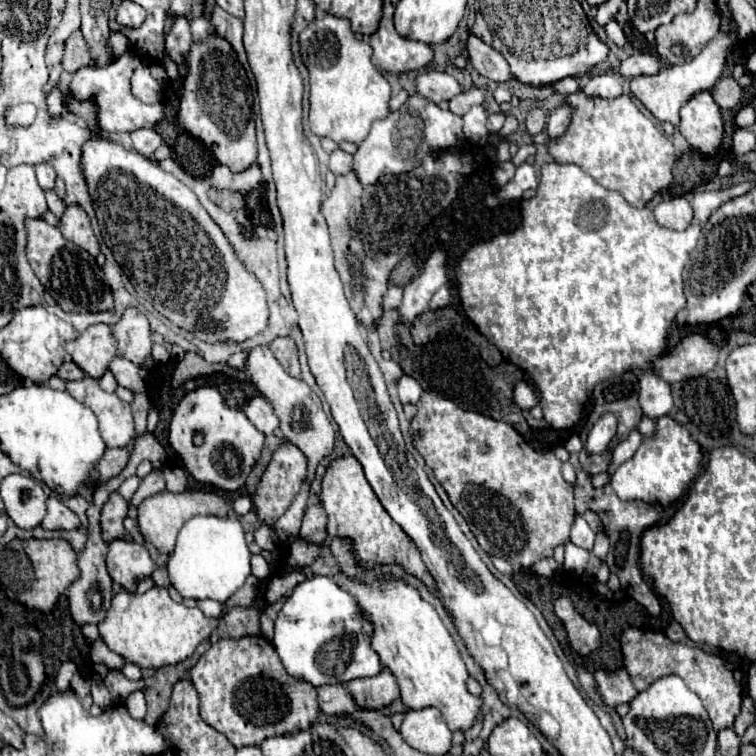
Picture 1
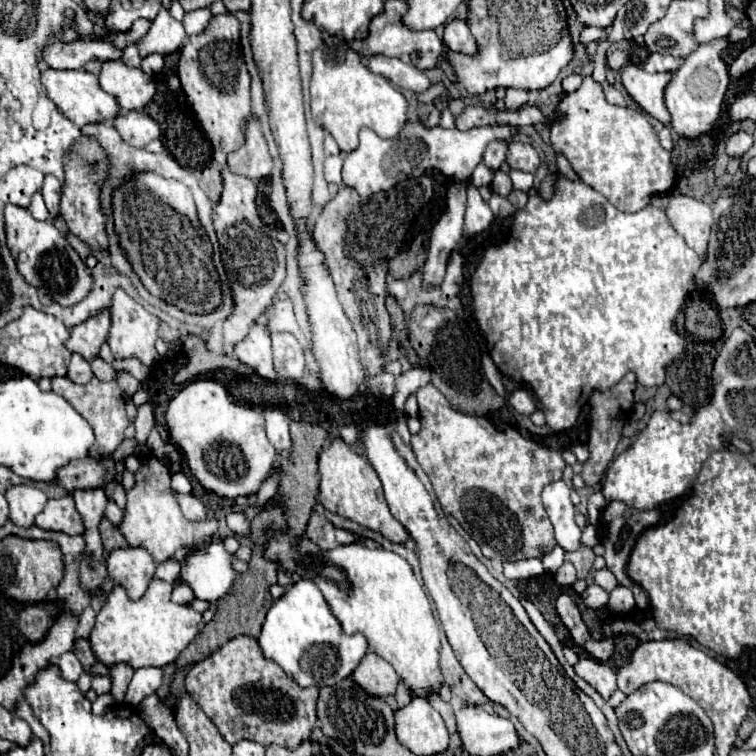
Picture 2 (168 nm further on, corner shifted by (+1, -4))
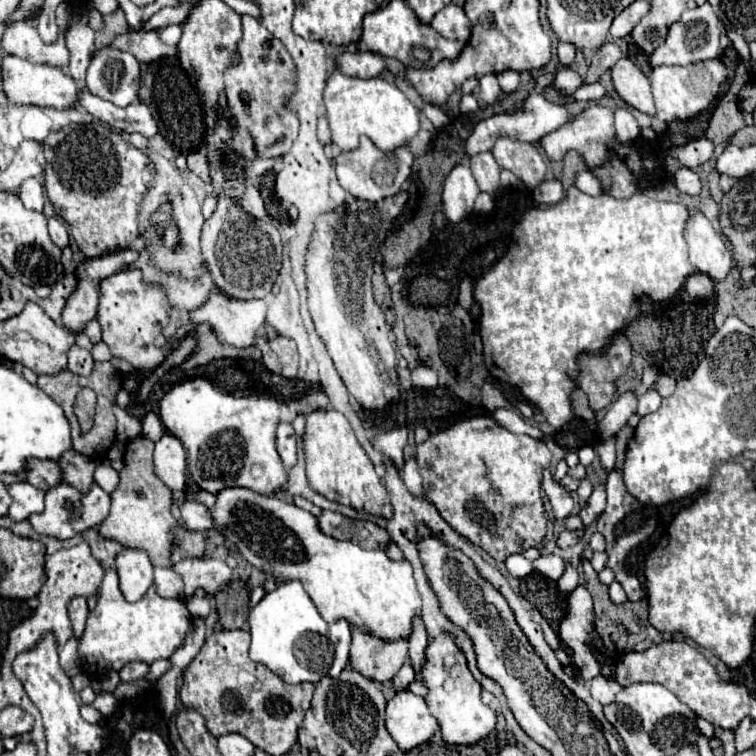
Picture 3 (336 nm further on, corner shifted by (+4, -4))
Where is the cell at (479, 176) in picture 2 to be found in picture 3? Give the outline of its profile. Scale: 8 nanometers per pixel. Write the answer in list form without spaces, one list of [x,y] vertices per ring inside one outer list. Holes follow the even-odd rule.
[[[458,164],[454,170],[448,174],[444,192],[442,192],[442,212],[450,222],[460,222],[464,220],[472,208],[474,208],[474,198],[478,196],[478,186],[476,180],[470,172],[468,166]]]

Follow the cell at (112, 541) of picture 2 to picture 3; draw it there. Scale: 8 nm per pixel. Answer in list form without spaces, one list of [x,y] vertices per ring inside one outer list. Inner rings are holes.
[[[90,528],[86,534],[84,534],[86,542],[90,544],[90,550],[92,550],[92,556],[104,566],[104,568],[116,568],[116,554],[122,550],[122,546],[118,542],[110,542],[110,540],[104,540],[98,536],[98,530],[96,528]]]

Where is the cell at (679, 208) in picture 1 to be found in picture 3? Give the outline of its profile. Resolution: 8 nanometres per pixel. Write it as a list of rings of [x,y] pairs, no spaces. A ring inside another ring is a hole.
[[[694,210],[694,216],[688,222],[686,228],[686,242],[690,246],[690,262],[694,264],[694,268],[702,274],[708,274],[712,280],[724,280],[730,270],[734,268],[734,260],[732,260],[732,252],[726,248],[724,240],[716,234],[716,230],[712,228],[712,224],[706,220],[706,216],[698,210]]]

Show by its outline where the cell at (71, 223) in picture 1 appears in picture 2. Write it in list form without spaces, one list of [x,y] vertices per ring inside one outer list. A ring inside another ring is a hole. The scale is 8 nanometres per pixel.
[[[81,136],[65,164],[65,184],[61,192],[61,216],[67,222],[69,230],[85,242],[93,250],[107,248],[107,234],[105,234],[105,216],[99,210],[99,186],[107,176],[107,158],[103,148],[95,142],[95,138]]]

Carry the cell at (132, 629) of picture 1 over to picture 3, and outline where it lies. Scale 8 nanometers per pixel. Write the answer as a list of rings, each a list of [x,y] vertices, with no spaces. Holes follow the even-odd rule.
[[[106,570],[98,590],[98,602],[90,610],[84,634],[78,642],[82,672],[90,678],[102,678],[106,670],[122,670],[134,660],[152,664],[154,660],[170,658],[174,648],[182,644],[182,636],[190,630],[190,624],[192,618],[182,600],[162,598],[152,586],[142,600],[132,604],[120,594],[118,574],[114,570]]]

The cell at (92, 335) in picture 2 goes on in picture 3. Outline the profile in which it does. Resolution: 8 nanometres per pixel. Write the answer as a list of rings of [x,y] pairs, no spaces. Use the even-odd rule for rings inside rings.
[[[126,248],[116,254],[96,256],[88,262],[82,262],[76,268],[76,288],[70,294],[70,300],[66,300],[66,308],[62,312],[64,326],[72,332],[80,332],[86,326],[86,322],[96,316],[100,280],[112,276],[126,264],[132,264],[134,260],[138,260],[138,256],[138,250]]]

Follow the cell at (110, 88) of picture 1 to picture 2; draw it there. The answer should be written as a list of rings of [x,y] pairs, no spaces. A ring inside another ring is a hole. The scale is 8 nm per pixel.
[[[49,68],[47,72],[41,74],[41,80],[43,80],[43,86],[47,88],[47,96],[77,126],[99,124],[99,122],[113,122],[121,114],[117,98],[109,96],[97,84],[97,76],[87,72],[87,70],[83,70],[83,68],[81,70],[53,70],[53,68]]]

